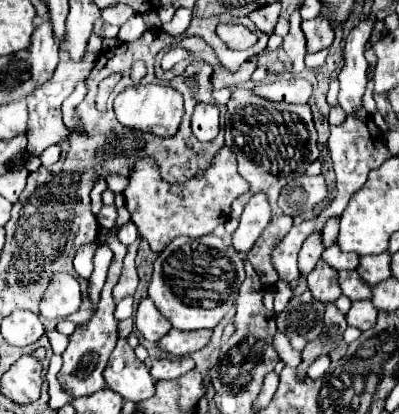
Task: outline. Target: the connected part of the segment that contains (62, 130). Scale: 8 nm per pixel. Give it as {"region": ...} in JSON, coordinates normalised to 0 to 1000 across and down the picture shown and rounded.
{"region":[[[216,128],[201,152],[165,152],[155,143],[145,152],[145,167],[130,181],[130,191],[120,191],[100,215],[85,215],[65,234],[65,244],[70,244],[70,273],[75,273],[75,287],[70,287],[70,365],[75,365],[75,374],[90,374],[95,379],[100,365],[110,365],[120,350],[145,345],[145,336],[160,336],[165,331],[165,307],[155,302],[150,254],[180,225],[185,205],[195,196],[216,191],[216,181],[226,176],[236,147],[241,147],[241,133],[236,128]]]}

